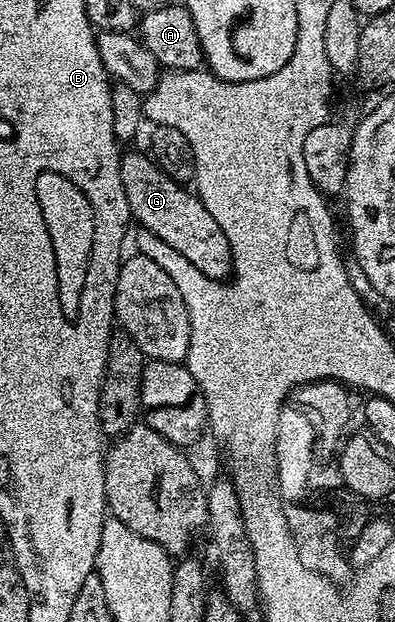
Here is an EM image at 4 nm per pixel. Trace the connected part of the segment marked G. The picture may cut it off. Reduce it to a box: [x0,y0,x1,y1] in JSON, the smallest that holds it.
[120,151,231,281]

